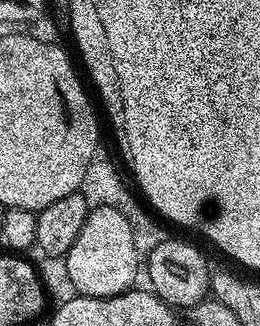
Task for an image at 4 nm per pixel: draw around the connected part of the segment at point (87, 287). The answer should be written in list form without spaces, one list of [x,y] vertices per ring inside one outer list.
[[[97,207],[91,209],[91,212],[85,218],[85,226],[81,226],[81,234],[77,234],[77,242],[66,254],[68,262],[69,275],[73,280],[78,295],[96,296],[105,298],[106,296],[116,296],[122,292],[128,291],[135,280],[135,275],[141,272],[141,253],[137,250],[133,242],[133,230],[126,220],[125,215],[118,209]]]

